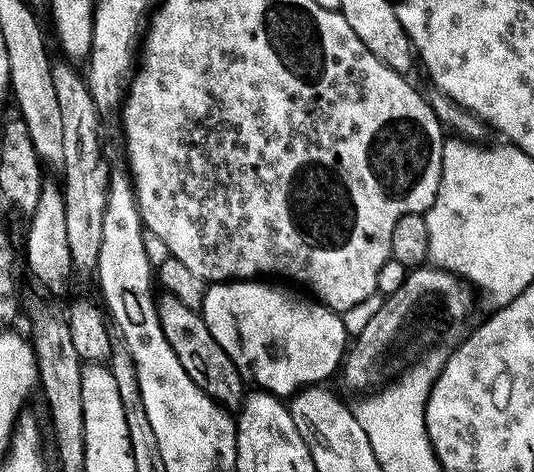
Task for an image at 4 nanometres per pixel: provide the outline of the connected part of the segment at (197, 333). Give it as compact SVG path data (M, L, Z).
M165 292L159 294L156 314L162 327L162 335L166 335L166 343L170 343L174 355L178 355L178 363L182 363L186 375L190 375L196 386L217 405L223 405L229 411L235 410L246 396L245 378L236 364L228 358L226 351L218 347L203 316L196 309L186 307L178 299L174 299L174 295Z

